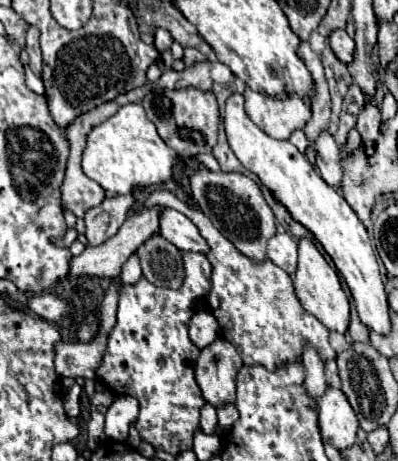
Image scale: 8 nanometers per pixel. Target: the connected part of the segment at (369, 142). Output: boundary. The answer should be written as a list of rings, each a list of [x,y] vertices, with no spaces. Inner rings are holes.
[[[367,102],[357,118],[357,130],[361,134],[363,144],[367,146],[367,154],[373,154],[373,142],[379,136],[381,126],[381,108],[373,102]]]

